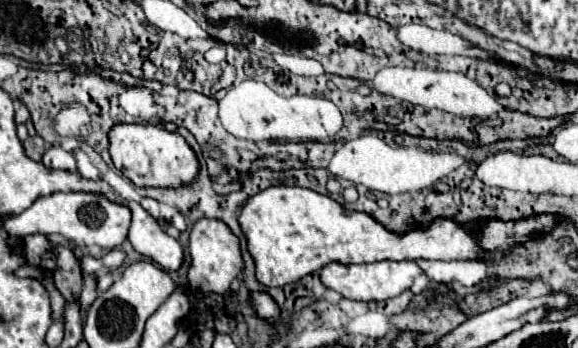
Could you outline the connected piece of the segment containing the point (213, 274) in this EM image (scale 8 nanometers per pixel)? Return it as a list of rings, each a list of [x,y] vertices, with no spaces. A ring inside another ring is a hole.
[[[201,218],[191,226],[189,232],[189,264],[187,264],[187,278],[189,286],[199,292],[213,292],[213,294],[225,294],[231,288],[231,282],[243,272],[243,256],[241,256],[241,244],[239,238],[231,232],[231,228],[215,218]]]

